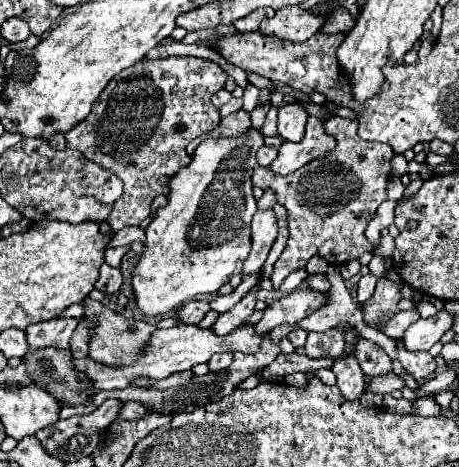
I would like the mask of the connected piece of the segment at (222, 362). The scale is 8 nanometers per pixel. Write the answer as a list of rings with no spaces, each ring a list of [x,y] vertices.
[[[220,353],[220,355],[214,355],[214,357],[208,361],[208,367],[210,367],[210,371],[220,371],[220,369],[230,367],[232,361],[234,361],[234,355],[232,355],[232,353]]]

